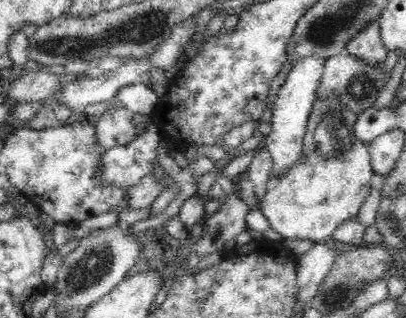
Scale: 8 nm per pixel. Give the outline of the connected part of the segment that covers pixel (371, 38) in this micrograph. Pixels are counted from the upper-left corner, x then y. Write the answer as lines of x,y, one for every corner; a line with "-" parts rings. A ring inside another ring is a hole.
379,21
369,24
362,29
353,39
347,42
345,47
349,54
361,58
367,64
381,64
387,57
387,48
383,46
381,40
381,30
379,30

